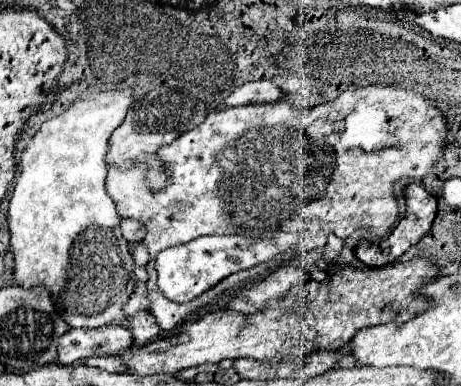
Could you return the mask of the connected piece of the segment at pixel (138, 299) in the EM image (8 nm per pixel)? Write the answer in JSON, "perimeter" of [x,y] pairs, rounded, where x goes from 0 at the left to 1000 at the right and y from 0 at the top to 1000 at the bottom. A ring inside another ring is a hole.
{"perimeter":[[[297,733],[284,780],[271,790],[271,811],[275,811],[275,816],[293,816],[302,801],[323,801],[323,780],[319,780],[315,738],[310,738],[310,733]]]}

